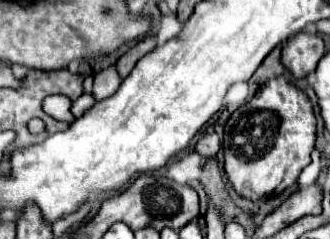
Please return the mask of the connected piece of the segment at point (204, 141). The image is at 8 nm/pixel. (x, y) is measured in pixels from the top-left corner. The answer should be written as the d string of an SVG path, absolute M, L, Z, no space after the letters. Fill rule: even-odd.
M217 133L204 134L201 140L197 142L197 148L195 148L201 156L207 156L207 158L216 157L221 150L221 142L219 142L219 136Z

